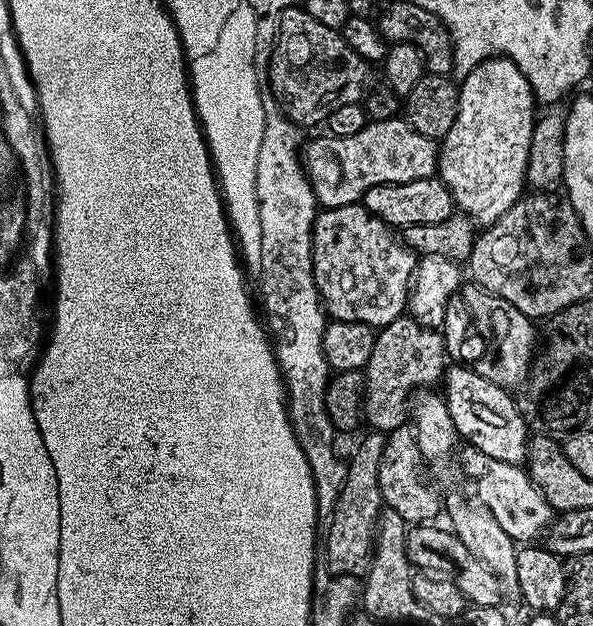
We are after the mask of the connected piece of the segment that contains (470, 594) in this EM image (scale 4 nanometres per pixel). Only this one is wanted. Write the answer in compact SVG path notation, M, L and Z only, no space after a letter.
M438 524L412 525L407 531L407 557L412 566L419 571L430 571L435 575L446 574L447 565L451 565L450 581L460 589L461 595L471 605L502 606L505 590L502 581L461 543L461 539L450 528L438 529Z

